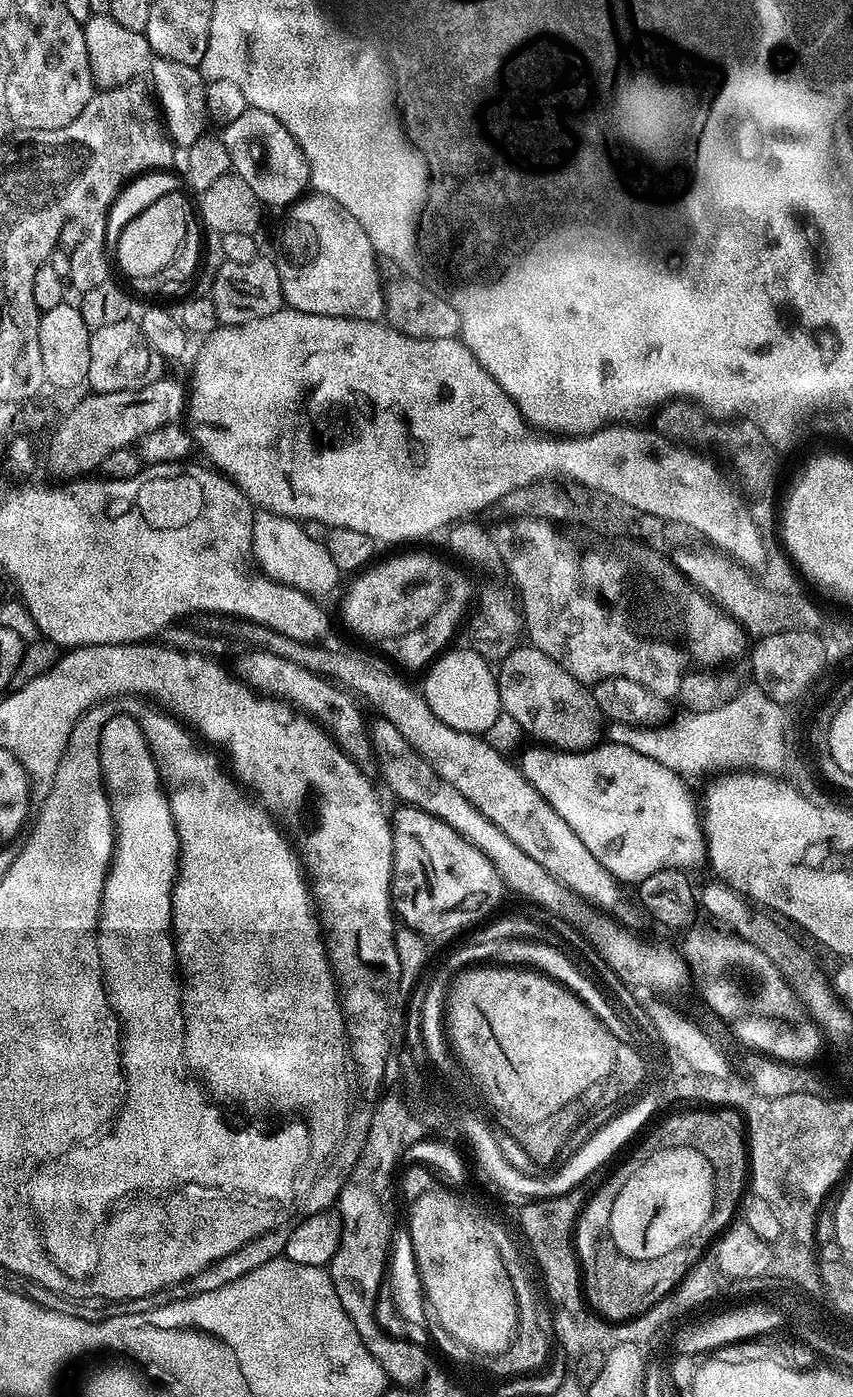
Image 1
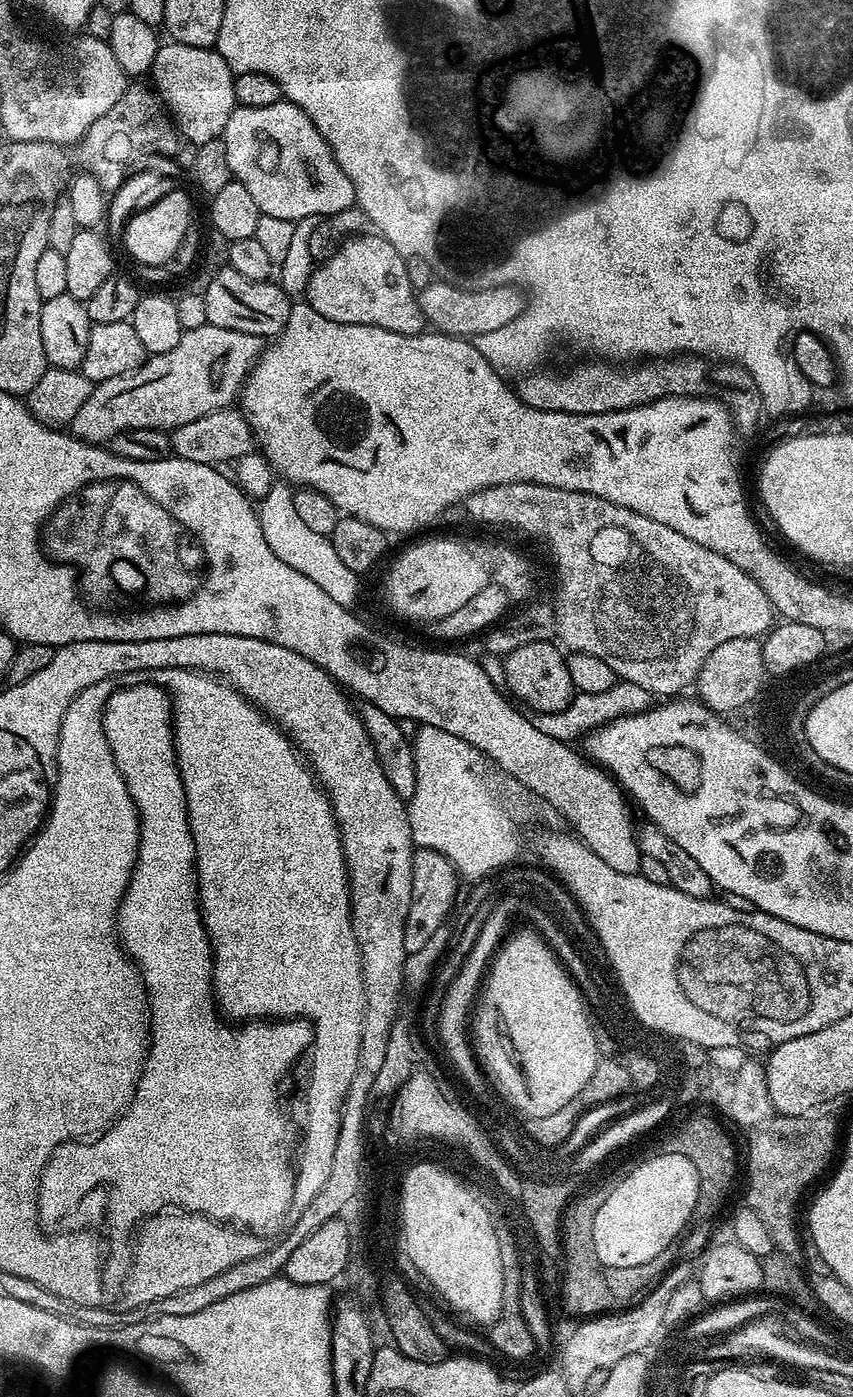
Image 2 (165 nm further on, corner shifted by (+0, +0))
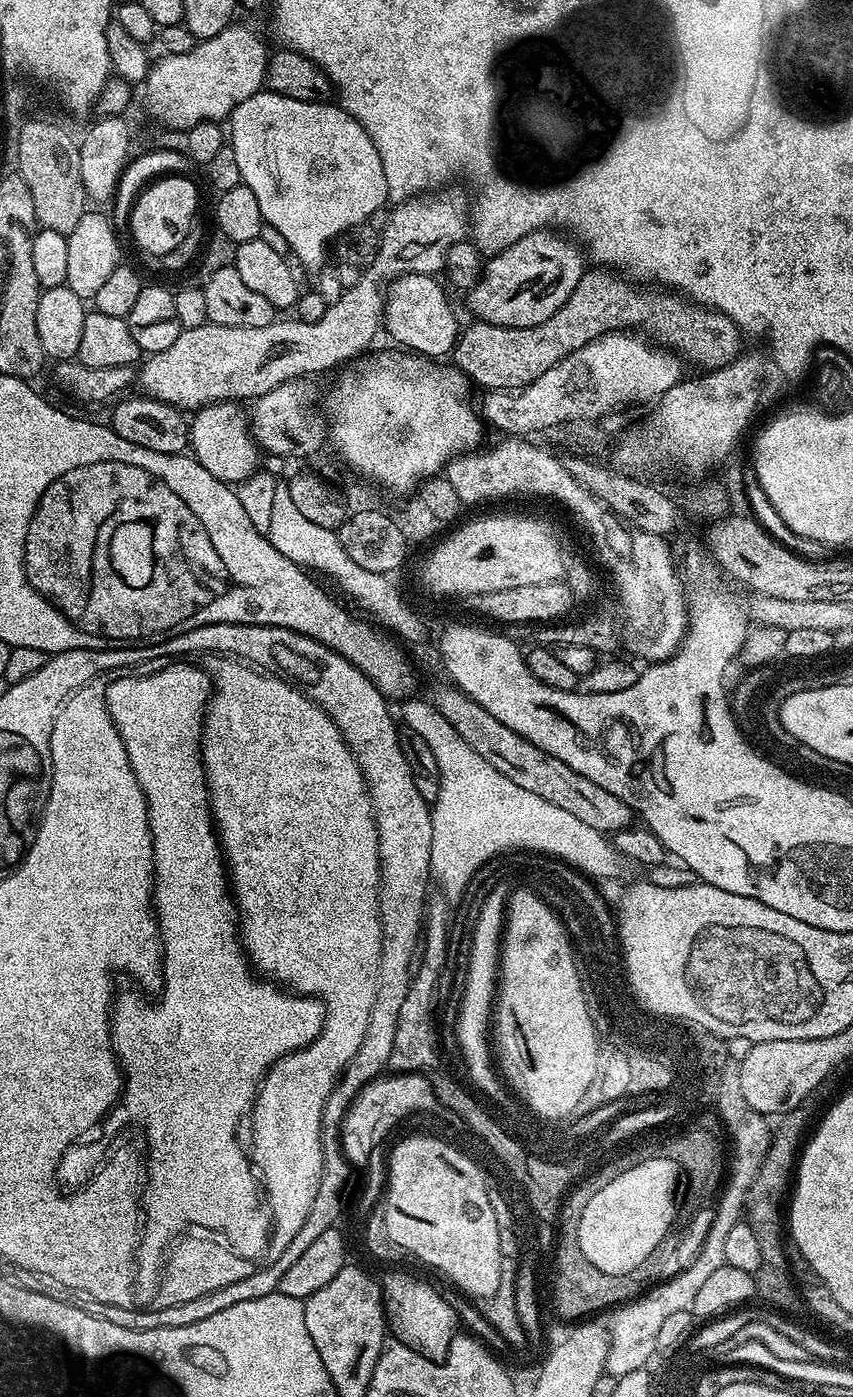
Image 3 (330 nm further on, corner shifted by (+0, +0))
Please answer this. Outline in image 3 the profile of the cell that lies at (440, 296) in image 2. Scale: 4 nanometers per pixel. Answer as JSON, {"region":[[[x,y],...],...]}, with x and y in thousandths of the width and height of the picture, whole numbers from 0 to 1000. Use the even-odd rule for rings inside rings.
{"region":[[[630,165],[607,170],[607,173],[599,175],[576,184],[566,190],[559,203],[549,209],[549,220],[555,223],[558,229],[567,229],[581,233],[598,233],[599,235],[620,235],[640,230],[640,228],[649,228],[652,223],[673,210],[678,202],[683,199],[687,190],[686,181],[674,171],[658,168],[652,165]]]}

